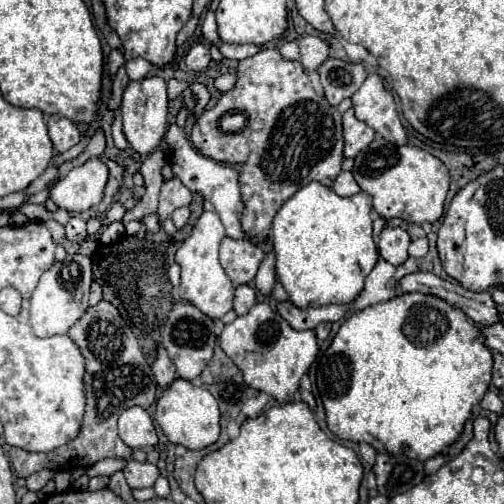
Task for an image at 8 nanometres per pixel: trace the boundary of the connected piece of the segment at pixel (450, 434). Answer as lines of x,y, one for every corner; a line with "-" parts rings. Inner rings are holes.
401,293
391,301
385,303
375,303
369,305
357,313
353,313
337,331
335,339
331,341
331,347
325,351
325,355
319,361
319,371
317,371
317,387
319,387
319,395
321,401
325,405
325,413
327,413
327,427
331,429
331,433
339,439
347,439
347,441
365,441
369,445
373,445
375,449
381,449
381,445
385,447
385,451
389,455
407,455
409,459
419,459
419,461
427,461
435,455
439,455
445,447
453,445
461,433
463,433
463,425
467,423
471,409
475,403
479,403
479,399
487,393
489,383
491,383
491,369
493,369
493,355
489,351
489,347
485,345
485,335
481,333
481,329
471,323
471,319
467,319
467,315
463,315
463,311
459,311
457,307
451,307
447,301
435,297
435,295
423,295
423,293

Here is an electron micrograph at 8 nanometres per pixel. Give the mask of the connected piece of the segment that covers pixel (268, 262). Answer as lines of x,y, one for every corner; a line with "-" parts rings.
261,243
259,247
263,247
267,251
267,259
261,263
259,271
257,271
257,277
255,277
255,285
261,293
271,293
273,289
273,283
275,283
275,253
269,245

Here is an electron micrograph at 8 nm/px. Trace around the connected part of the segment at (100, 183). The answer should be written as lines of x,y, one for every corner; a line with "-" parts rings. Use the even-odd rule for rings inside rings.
89,159
69,171
65,179
53,185
51,199
69,213
81,213
103,199
109,181
109,167
101,159

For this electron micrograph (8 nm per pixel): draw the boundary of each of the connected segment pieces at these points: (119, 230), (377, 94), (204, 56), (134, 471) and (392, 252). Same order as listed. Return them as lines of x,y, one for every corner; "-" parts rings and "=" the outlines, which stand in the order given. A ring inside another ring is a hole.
115,221
115,223
109,223
109,225
103,229
103,233
99,235
99,241
104,244
115,243
115,241
119,241
119,239
123,237
123,233
125,233
123,223
121,223
121,221
=
367,75
365,83
351,97
355,117
377,133
381,133
391,143
407,143
405,129
399,121
393,95
385,89
379,75
=
195,45
191,47
191,51
185,57
187,69
193,73
207,73
209,65
211,65
211,55
209,55
209,47
207,45
=
131,461
127,463
127,467
123,469
125,479
129,483
131,489
139,489
139,487
153,487
153,483
159,479
159,469
153,463
137,463
=
385,227
379,235
379,255
389,261
391,265
403,265
407,261
407,247
409,247
409,235
401,227

